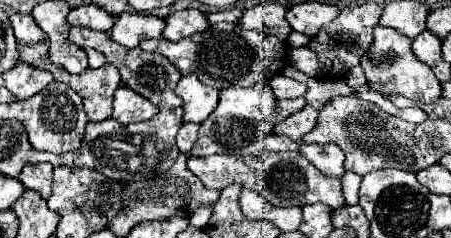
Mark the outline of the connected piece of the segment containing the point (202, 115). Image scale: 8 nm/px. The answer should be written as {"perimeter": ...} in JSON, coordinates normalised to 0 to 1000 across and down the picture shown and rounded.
{"perimeter":[[[410,315],[388,366],[392,408],[406,424],[406,500],[446,517],[481,450],[481,374],[450,357],[432,315]]]}

